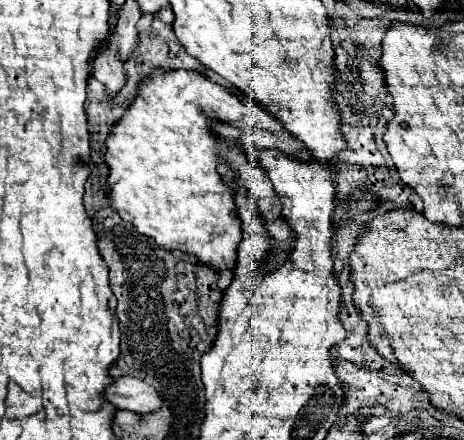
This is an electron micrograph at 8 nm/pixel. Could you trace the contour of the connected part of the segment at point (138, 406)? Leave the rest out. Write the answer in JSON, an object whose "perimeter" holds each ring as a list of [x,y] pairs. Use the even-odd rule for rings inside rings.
{"perimeter":[[[133,376],[117,378],[115,384],[107,390],[107,400],[121,410],[131,410],[137,414],[155,412],[161,408],[163,402],[153,386]]]}

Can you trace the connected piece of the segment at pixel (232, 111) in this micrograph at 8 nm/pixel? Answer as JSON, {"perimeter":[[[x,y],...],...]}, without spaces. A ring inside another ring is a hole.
{"perimeter":[[[175,70],[165,74],[165,78],[153,78],[141,94],[137,94],[137,102],[129,106],[129,114],[117,124],[117,130],[113,130],[113,138],[109,138],[109,154],[107,154],[107,166],[109,166],[109,190],[111,190],[111,206],[119,212],[125,222],[131,222],[141,234],[153,238],[157,246],[163,250],[181,250],[187,254],[195,254],[197,260],[201,260],[205,266],[221,272],[221,270],[233,270],[239,254],[239,244],[243,240],[243,220],[239,216],[237,204],[235,204],[235,190],[229,188],[229,184],[219,176],[217,172],[217,158],[229,162],[229,166],[235,170],[235,182],[245,186],[249,190],[251,201],[257,204],[261,218],[265,220],[265,230],[271,240],[269,256],[265,258],[265,264],[281,266],[287,260],[289,250],[293,248],[295,232],[285,224],[281,218],[281,202],[271,186],[265,171],[261,168],[257,158],[249,152],[273,148],[279,150],[295,160],[309,162],[311,154],[299,142],[291,136],[289,130],[283,128],[283,124],[273,118],[265,108],[261,108],[255,102],[245,102],[231,94],[227,88],[211,82],[203,74],[193,74],[187,70]],[[209,120],[226,122],[233,126],[239,126],[243,130],[241,140],[225,140],[219,138],[211,128]]]}

